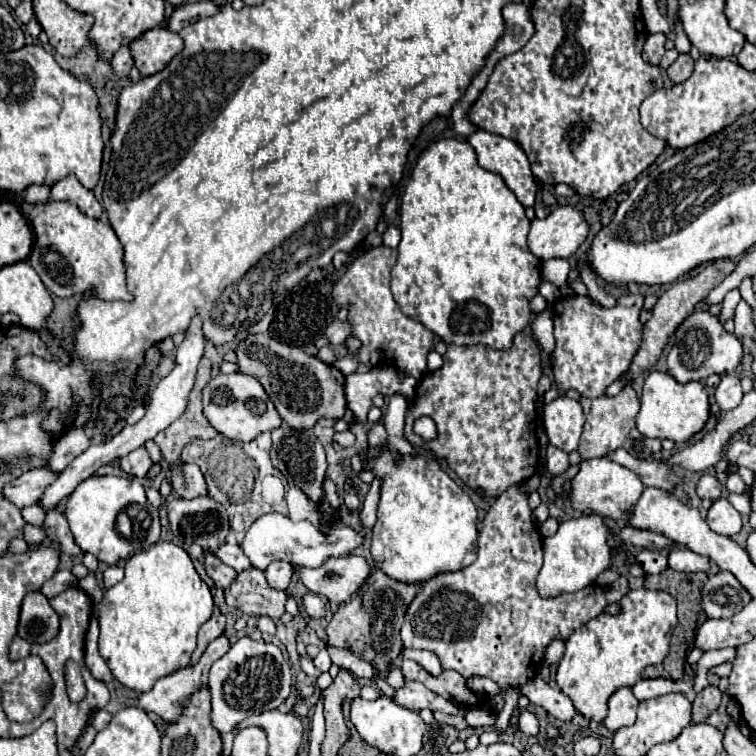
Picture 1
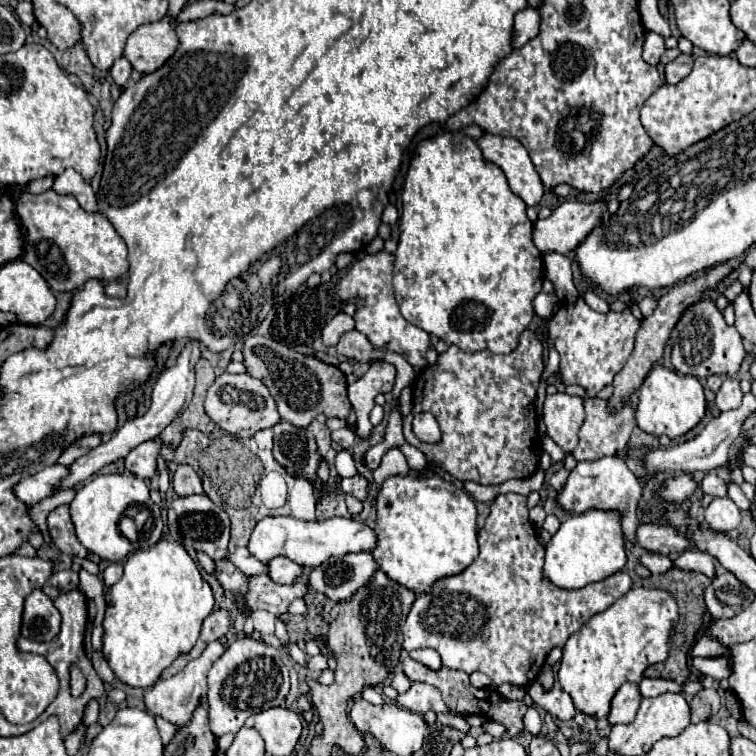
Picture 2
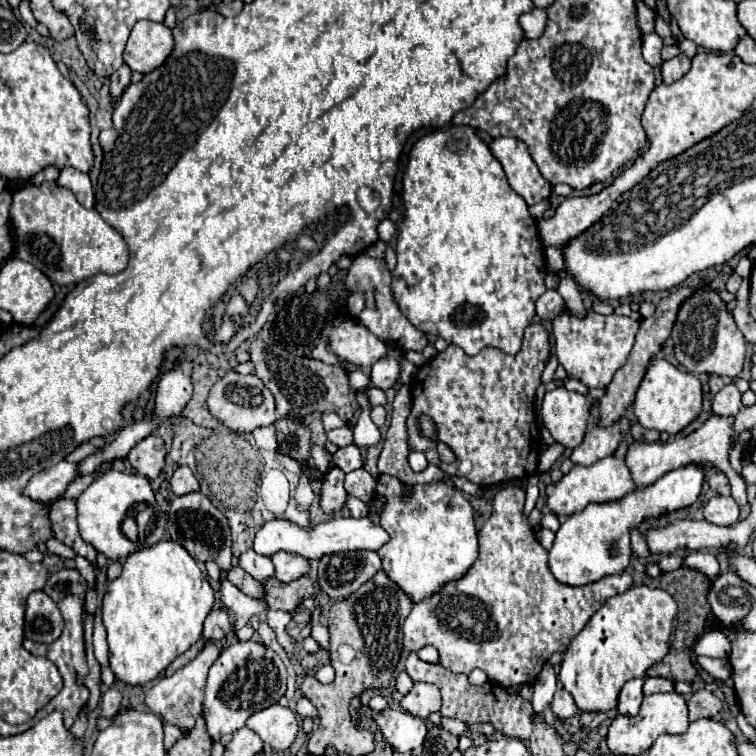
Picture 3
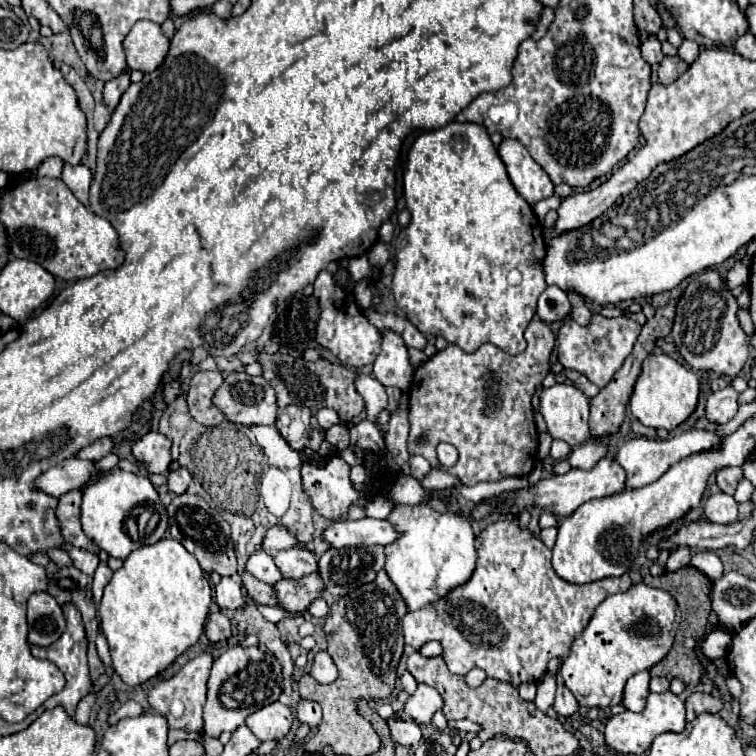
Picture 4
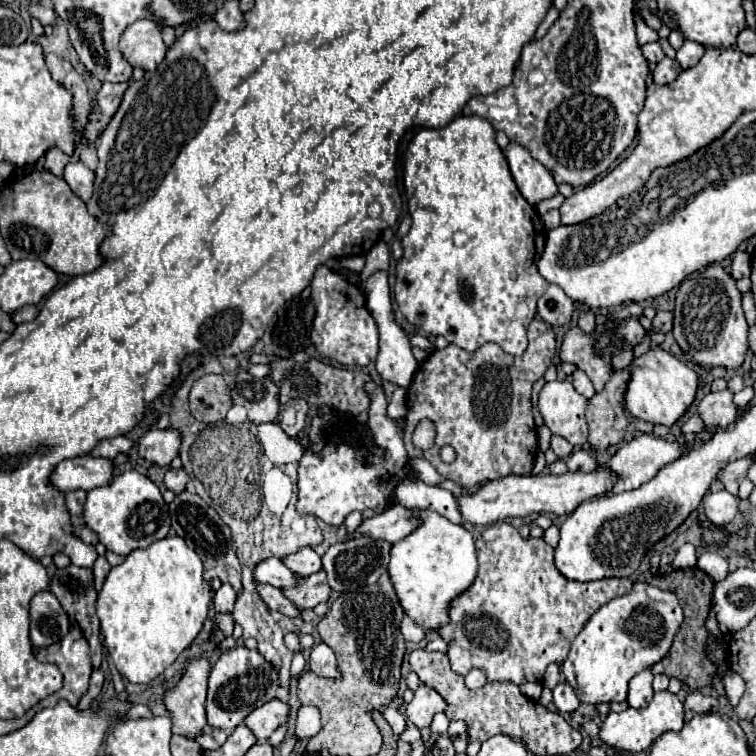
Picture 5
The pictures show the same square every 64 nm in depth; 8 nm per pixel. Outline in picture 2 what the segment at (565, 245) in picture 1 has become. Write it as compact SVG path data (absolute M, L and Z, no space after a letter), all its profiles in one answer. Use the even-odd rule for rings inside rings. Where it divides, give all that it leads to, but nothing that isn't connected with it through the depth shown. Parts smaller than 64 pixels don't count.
M562 202L546 220L534 222L532 240L542 252L570 254L576 246L590 234L598 224L598 216L606 210L606 202L582 204L582 202Z

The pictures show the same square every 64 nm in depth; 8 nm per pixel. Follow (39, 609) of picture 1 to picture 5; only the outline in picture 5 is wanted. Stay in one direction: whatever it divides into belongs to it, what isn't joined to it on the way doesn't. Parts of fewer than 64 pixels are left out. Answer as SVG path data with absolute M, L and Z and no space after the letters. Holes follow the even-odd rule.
M38 592L30 600L30 640L34 648L60 642L68 628L68 614L52 592Z

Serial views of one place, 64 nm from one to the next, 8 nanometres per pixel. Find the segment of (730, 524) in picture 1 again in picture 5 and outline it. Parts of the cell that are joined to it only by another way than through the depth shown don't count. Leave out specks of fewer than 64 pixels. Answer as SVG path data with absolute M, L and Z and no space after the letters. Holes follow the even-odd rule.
M720 490L720 492L708 492L702 500L704 504L704 512L706 516L710 518L710 522L718 528L722 526L728 526L736 512L738 512L738 498L732 496L730 492L726 490Z

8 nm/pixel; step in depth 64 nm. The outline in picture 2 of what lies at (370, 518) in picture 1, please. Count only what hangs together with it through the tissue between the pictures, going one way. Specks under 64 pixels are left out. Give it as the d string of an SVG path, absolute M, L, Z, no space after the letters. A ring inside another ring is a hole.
M392 448L384 454L382 458L382 464L374 470L374 492L378 494L378 488L382 486L382 482L394 474L406 474L410 468L406 464L406 458L404 454L398 450L398 448Z

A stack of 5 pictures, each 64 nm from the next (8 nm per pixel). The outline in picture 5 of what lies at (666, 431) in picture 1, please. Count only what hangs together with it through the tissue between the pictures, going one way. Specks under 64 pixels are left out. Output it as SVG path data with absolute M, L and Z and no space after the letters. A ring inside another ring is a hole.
M618 346L618 348L614 348L614 354L616 354L616 356L612 356L614 368L630 368L630 382L628 382L624 402L626 402L626 408L636 418L650 422L650 424L672 426L674 422L678 422L684 416L688 406L694 402L696 390L698 390L698 376L692 368L688 368L676 356L672 356L670 352L664 352L660 348L656 348L656 350L652 348L644 356L634 358L632 348Z

